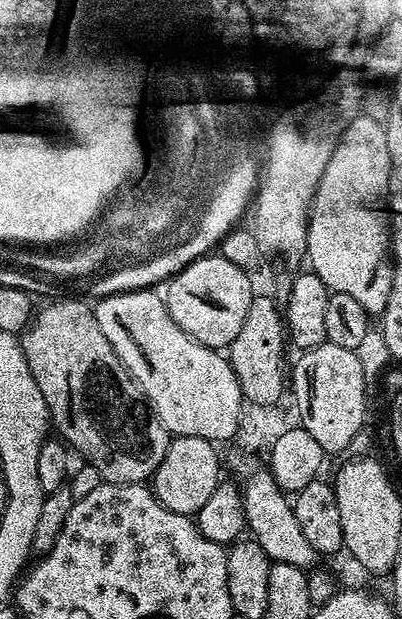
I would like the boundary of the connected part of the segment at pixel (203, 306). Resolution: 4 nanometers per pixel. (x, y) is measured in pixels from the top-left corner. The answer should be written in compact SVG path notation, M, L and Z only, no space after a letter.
M219 254L200 256L168 281L163 299L173 321L188 336L208 348L225 350L235 334L239 334L247 310L251 310L255 289L249 280L252 280L250 273L235 266L235 262L227 262L227 258Z

